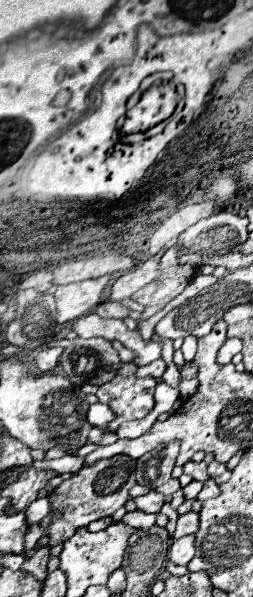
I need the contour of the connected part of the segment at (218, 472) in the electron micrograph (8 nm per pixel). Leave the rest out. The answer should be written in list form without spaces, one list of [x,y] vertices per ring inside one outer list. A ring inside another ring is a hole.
[[[216,460],[208,466],[208,474],[210,474],[210,478],[212,478],[216,484],[226,482],[226,480],[230,478],[230,470],[228,470],[228,466],[222,464],[222,462],[216,462]]]

